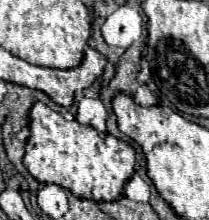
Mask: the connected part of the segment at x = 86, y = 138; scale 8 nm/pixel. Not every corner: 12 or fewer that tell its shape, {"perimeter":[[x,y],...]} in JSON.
{"perimeter":[[32,107],[24,165],[40,183],[116,201],[132,145]]}

